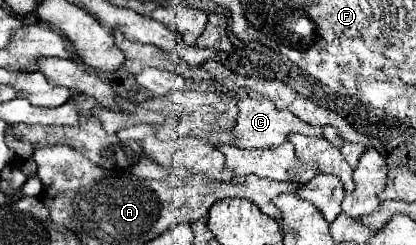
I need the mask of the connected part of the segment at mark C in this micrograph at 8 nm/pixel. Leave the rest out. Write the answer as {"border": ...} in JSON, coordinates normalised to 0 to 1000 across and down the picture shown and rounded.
{"border":[[[587,400],[572,416],[577,441],[577,473],[572,498],[563,514],[563,539],[572,547],[572,571],[563,580],[563,596],[572,604],[639,604],[639,596],[673,596],[692,571],[692,547],[721,539],[721,547],[740,547],[740,555],[774,555],[774,522],[769,514],[750,514],[731,490],[721,490],[716,473],[702,473],[702,457],[692,449],[668,449],[654,408],[639,400]]]}

